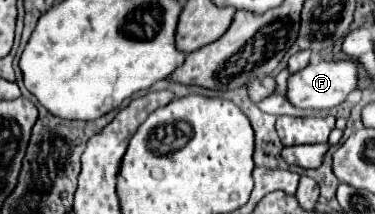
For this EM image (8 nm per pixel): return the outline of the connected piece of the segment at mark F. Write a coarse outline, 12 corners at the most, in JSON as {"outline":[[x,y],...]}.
{"outline":[[352,61],[310,63],[290,73],[286,99],[324,111],[356,89]]}

